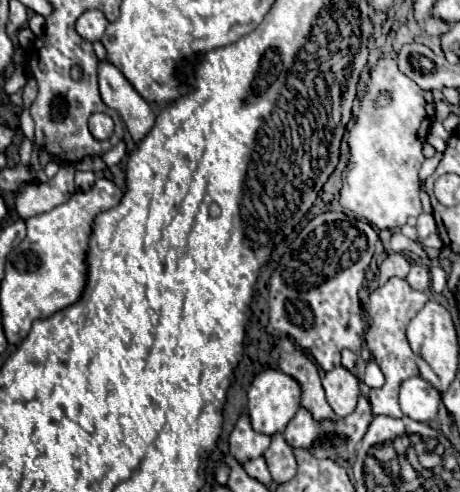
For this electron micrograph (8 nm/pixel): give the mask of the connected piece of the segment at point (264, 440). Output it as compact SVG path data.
M242 415L230 435L230 455L242 465L248 459L256 459L262 457L264 451L270 445L270 437L256 433L250 427L250 419L248 415Z

